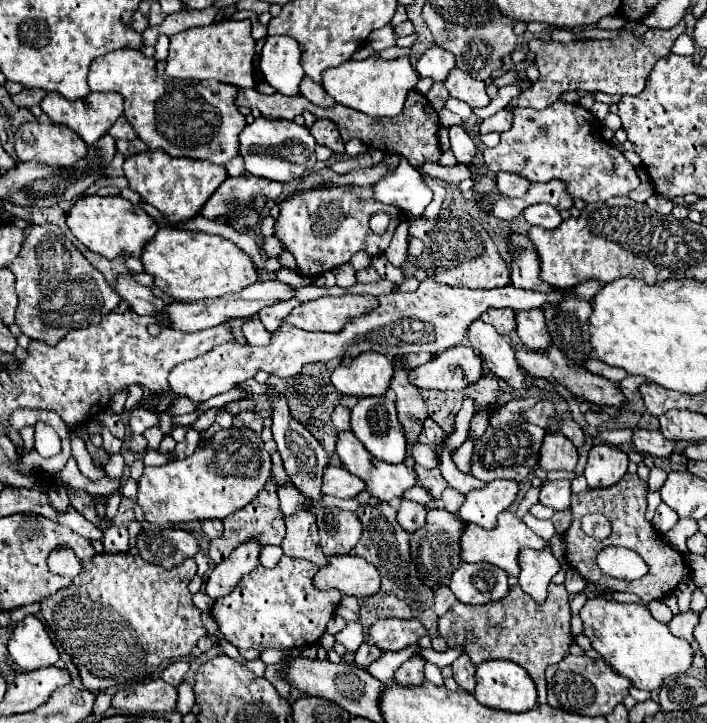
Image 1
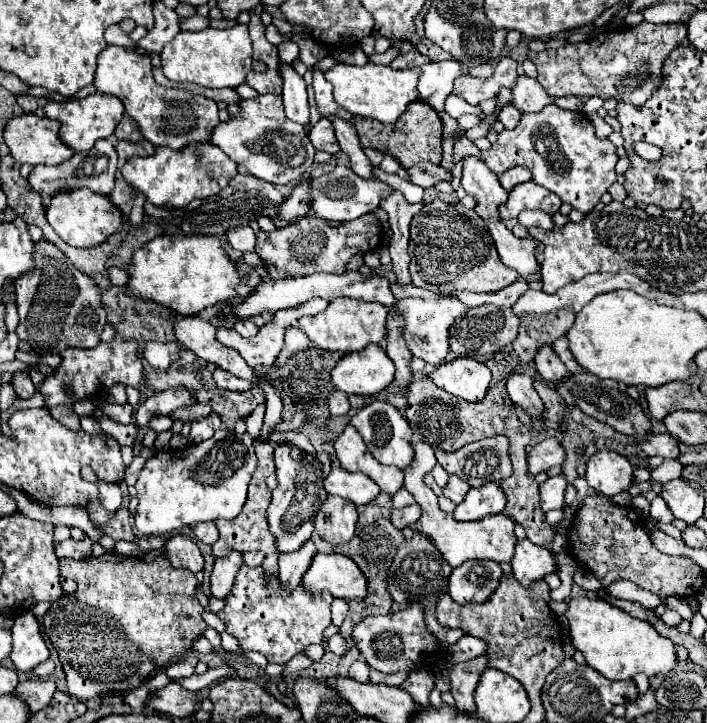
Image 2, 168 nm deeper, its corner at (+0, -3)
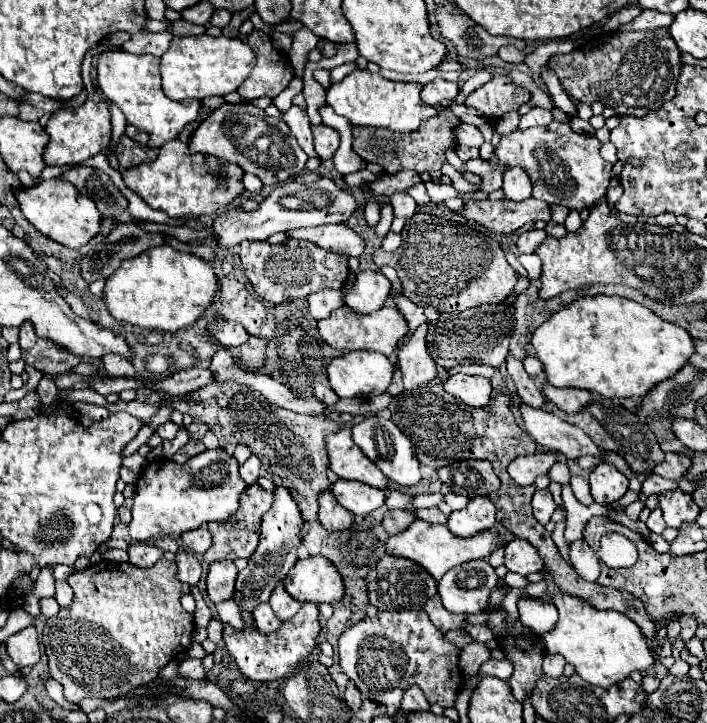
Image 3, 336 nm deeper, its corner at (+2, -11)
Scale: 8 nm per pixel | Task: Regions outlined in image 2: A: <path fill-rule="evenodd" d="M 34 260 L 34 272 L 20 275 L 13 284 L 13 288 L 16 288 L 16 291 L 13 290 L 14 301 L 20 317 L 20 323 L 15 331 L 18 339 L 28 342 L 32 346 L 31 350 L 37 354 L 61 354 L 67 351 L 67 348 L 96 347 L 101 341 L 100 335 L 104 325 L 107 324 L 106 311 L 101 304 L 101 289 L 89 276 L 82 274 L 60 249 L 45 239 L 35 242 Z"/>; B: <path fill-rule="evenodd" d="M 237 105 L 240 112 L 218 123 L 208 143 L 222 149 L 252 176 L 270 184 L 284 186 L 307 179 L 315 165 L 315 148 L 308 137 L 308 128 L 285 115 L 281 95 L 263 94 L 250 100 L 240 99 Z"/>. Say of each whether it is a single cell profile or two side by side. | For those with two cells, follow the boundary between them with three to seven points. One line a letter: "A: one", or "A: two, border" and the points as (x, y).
A: one
B: one

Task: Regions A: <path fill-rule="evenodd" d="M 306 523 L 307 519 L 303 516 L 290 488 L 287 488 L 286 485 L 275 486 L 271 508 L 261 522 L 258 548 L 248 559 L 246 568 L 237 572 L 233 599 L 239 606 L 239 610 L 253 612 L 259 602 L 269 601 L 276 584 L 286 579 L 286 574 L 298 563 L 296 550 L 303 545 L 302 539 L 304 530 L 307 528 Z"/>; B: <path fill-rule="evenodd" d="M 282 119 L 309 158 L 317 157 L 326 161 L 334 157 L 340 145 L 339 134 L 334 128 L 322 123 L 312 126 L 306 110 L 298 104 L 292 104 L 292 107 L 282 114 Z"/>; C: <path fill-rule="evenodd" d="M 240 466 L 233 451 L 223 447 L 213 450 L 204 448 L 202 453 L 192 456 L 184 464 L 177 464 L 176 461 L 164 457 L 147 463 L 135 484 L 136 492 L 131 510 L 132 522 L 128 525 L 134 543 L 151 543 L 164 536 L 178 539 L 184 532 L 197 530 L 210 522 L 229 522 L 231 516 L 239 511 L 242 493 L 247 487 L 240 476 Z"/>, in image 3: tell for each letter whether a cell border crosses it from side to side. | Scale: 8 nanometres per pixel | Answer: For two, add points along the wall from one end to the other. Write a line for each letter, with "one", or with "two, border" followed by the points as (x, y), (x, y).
A: one
B: two, border (312, 126), (310, 128), (312, 144), (317, 156)
C: one

